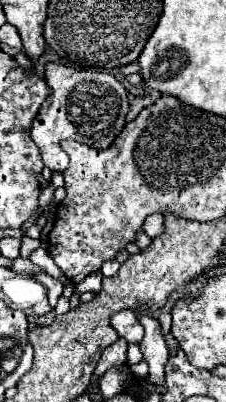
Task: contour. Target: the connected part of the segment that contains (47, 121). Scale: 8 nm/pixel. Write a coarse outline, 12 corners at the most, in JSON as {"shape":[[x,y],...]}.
{"shape":[[47,64],[53,96],[31,138],[51,172],[59,142],[109,148],[125,126],[127,90],[111,74]]}

